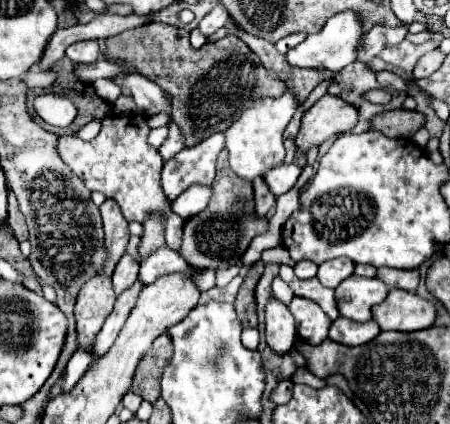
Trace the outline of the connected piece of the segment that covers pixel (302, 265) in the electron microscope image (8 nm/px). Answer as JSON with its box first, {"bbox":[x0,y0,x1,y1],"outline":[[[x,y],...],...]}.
{"bbox":[294,260,318,280],"outline":[[[308,260],[298,262],[298,264],[294,266],[294,272],[296,272],[296,276],[298,276],[300,280],[308,280],[308,278],[316,276],[316,270],[318,270],[318,266],[316,266],[314,262],[308,262]]]}

